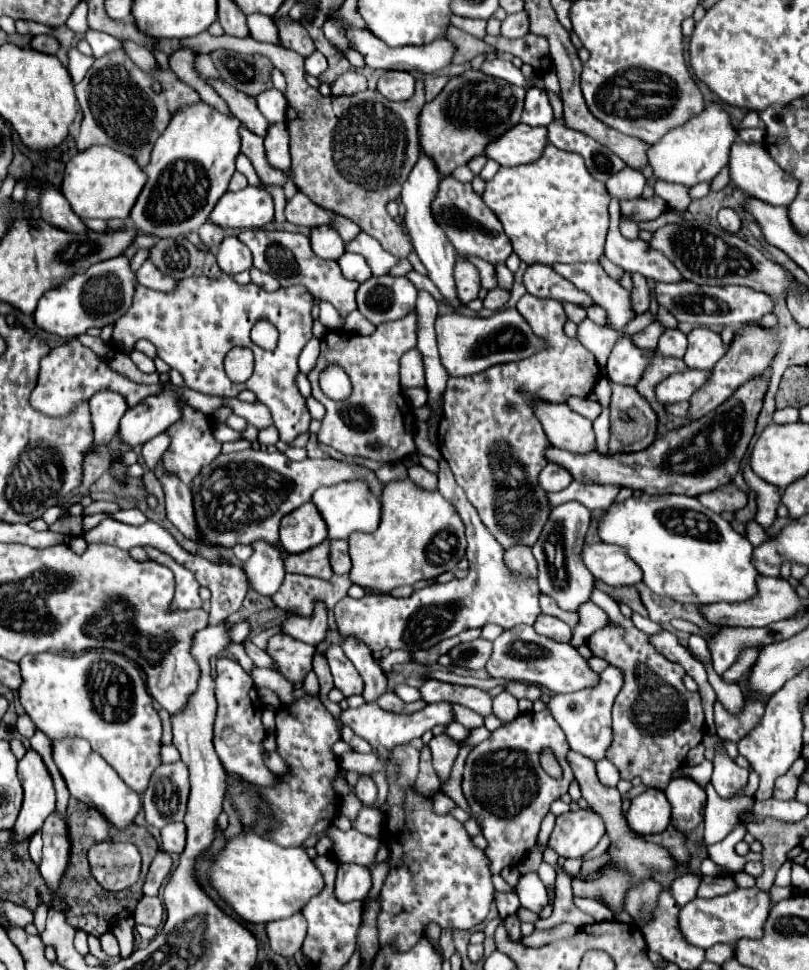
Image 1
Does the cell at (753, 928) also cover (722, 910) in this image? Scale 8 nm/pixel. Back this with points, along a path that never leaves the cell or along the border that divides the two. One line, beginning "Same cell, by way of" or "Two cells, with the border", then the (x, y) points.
Same cell, by way of (735, 916)

